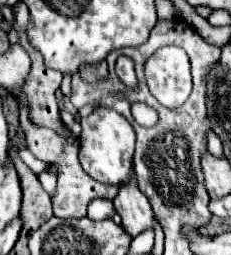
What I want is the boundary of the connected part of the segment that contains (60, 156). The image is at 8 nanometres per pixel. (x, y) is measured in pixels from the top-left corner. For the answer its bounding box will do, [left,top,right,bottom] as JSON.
[21,117,119,217]

